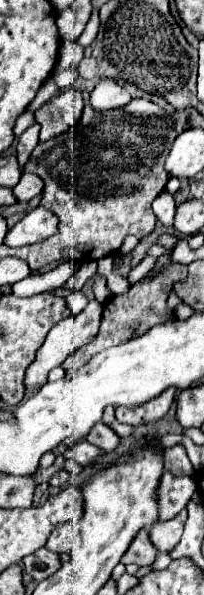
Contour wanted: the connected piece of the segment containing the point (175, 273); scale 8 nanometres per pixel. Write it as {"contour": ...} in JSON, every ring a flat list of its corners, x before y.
{"contour":[[160,255,156,265,154,265,156,273,150,277,144,277,142,281,134,283,128,293,124,295,114,295,108,299,108,303,104,305,104,313,102,313,102,323,100,323,100,331,98,335,82,345,78,351,74,351,66,361,64,361,64,369,80,369,84,363,88,363,92,359,92,355,116,347,120,343,126,343,130,339,136,339,140,335,144,335,144,331,152,329,156,323,162,323,164,319,168,319,168,309,166,309,166,299,172,291,172,283,184,279,184,275,188,273,188,265,182,263,174,263,170,255]]}

